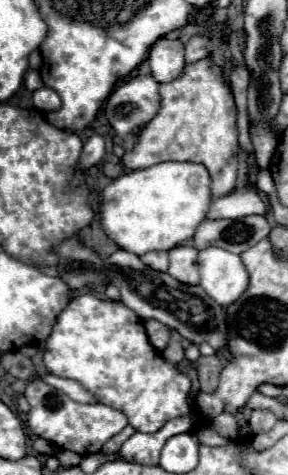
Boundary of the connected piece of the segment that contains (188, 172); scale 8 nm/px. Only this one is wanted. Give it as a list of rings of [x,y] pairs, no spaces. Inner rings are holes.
[[[158,163],[148,169],[136,169],[124,173],[122,177],[110,181],[102,189],[102,203],[98,209],[100,225],[108,239],[112,239],[120,249],[130,251],[134,255],[144,255],[148,251],[170,251],[182,241],[192,237],[192,231],[204,221],[208,211],[210,195],[210,175],[204,165],[198,163]]]

